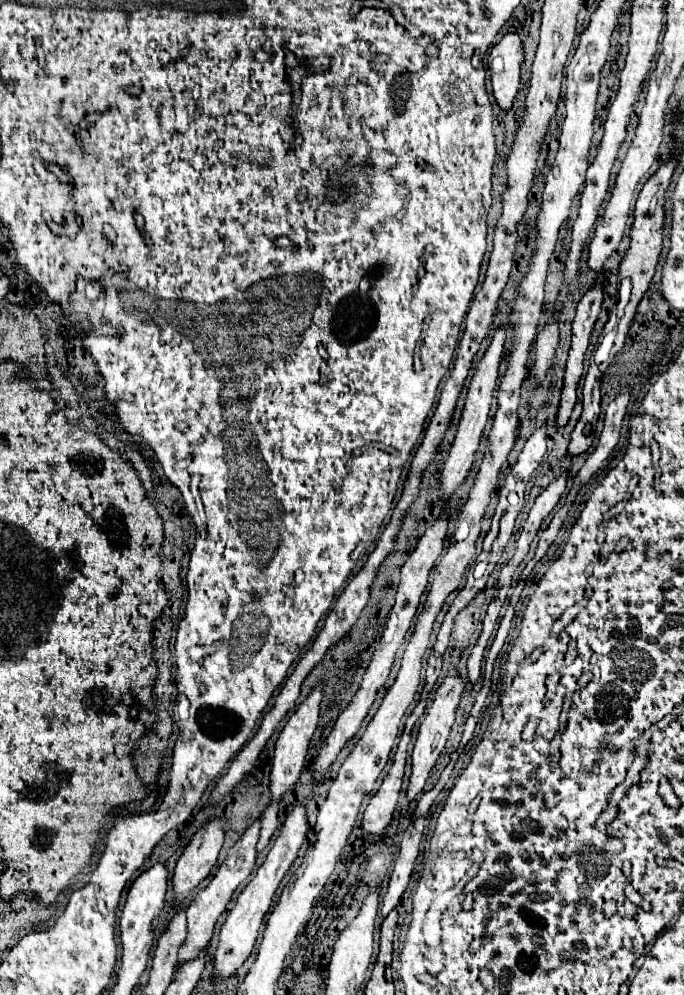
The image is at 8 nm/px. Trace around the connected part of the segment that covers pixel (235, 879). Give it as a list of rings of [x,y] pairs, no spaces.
[[[257,817],[253,821],[253,825],[249,825],[245,829],[245,833],[239,837],[239,841],[227,851],[227,857],[223,859],[223,863],[217,867],[213,879],[209,881],[209,885],[205,889],[201,889],[191,905],[187,907],[187,941],[183,943],[183,947],[179,949],[179,963],[193,959],[211,939],[213,935],[213,927],[217,923],[217,919],[221,917],[221,913],[227,909],[227,903],[231,901],[231,895],[235,893],[235,889],[251,875],[253,867],[255,867],[255,859],[257,859],[257,841],[259,841],[259,831],[261,831],[261,817]]]

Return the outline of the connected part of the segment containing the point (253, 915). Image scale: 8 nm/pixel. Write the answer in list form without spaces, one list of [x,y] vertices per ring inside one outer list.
[[[299,803],[285,819],[281,831],[279,831],[279,837],[275,841],[275,845],[271,847],[271,851],[267,853],[267,859],[265,863],[257,869],[257,873],[253,875],[253,879],[247,883],[247,887],[239,893],[237,897],[237,903],[235,907],[229,911],[227,915],[227,921],[225,925],[221,927],[221,937],[219,937],[219,949],[215,953],[215,975],[225,979],[225,977],[231,977],[241,965],[243,961],[249,957],[249,953],[253,951],[253,945],[255,945],[255,939],[259,935],[259,925],[265,917],[265,913],[269,911],[271,907],[271,901],[273,901],[273,895],[279,887],[279,883],[283,881],[285,873],[289,871],[291,863],[295,861],[297,857],[297,851],[307,835],[307,807],[303,803]]]

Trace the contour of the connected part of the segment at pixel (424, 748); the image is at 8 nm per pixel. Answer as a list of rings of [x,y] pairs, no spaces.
[[[451,671],[441,687],[437,689],[435,697],[433,697],[433,703],[431,707],[427,709],[427,715],[419,727],[419,733],[417,733],[417,741],[415,741],[415,749],[411,753],[411,779],[409,779],[409,787],[407,787],[407,797],[409,801],[417,797],[419,791],[423,791],[423,785],[425,785],[425,779],[429,775],[429,771],[433,769],[437,757],[441,755],[443,747],[445,747],[445,741],[449,737],[449,731],[453,727],[453,721],[455,721],[455,709],[459,707],[459,701],[461,701],[461,695],[465,691],[465,681],[461,679],[461,675],[457,675],[457,671]]]

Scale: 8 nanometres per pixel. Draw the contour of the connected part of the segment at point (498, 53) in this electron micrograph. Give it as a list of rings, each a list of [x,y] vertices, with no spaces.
[[[505,33],[491,49],[487,65],[491,71],[493,95],[501,109],[509,109],[519,91],[519,67],[523,61],[523,41],[519,33]]]

